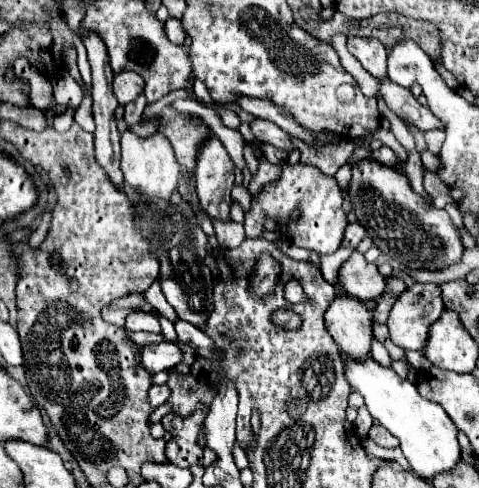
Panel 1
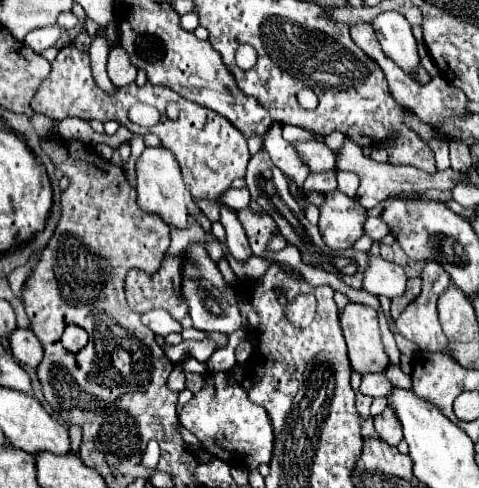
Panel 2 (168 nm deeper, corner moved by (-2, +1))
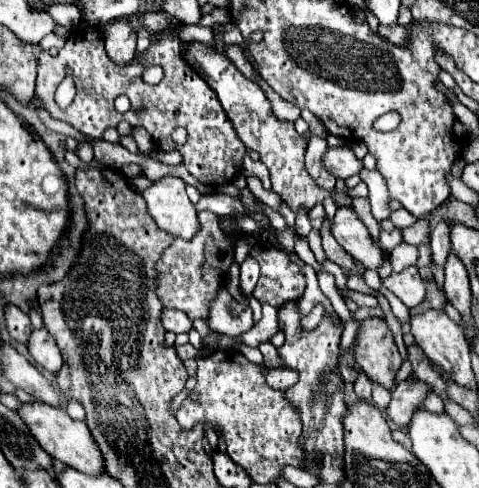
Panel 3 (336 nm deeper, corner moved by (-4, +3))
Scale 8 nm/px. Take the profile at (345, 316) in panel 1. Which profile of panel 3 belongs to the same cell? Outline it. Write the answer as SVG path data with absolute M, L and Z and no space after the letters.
M366 318L360 322L352 352L356 366L370 380L382 384L384 388L394 386L394 374L398 372L402 358L394 344L392 332L382 318Z

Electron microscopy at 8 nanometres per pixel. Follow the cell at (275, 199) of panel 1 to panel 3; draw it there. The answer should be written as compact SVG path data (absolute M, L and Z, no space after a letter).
M338 208L332 220L332 236L336 242L366 268L380 268L384 252L372 244L370 234L354 208Z

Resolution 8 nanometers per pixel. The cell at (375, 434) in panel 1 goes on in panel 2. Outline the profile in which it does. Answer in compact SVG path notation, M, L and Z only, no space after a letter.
M388 406L382 414L378 414L378 416L374 418L374 428L376 428L376 434L378 434L384 442L388 442L388 444L392 444L392 446L396 446L396 444L402 440L402 426L400 426L400 422L398 422L398 418L396 418L396 414L392 412L390 406Z

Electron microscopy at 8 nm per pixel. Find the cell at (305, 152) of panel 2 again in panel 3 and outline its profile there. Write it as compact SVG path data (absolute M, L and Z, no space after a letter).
M328 148L322 156L322 166L336 178L350 178L362 170L362 162L350 148Z

